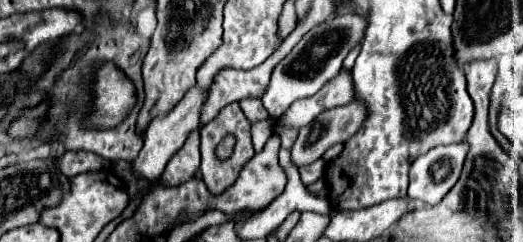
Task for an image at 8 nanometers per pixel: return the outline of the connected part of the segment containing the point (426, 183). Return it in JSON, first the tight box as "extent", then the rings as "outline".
{"extent":[409,143,469,205],"outline":[[[451,143],[419,155],[409,169],[409,197],[437,205],[457,183],[469,143]]]}

